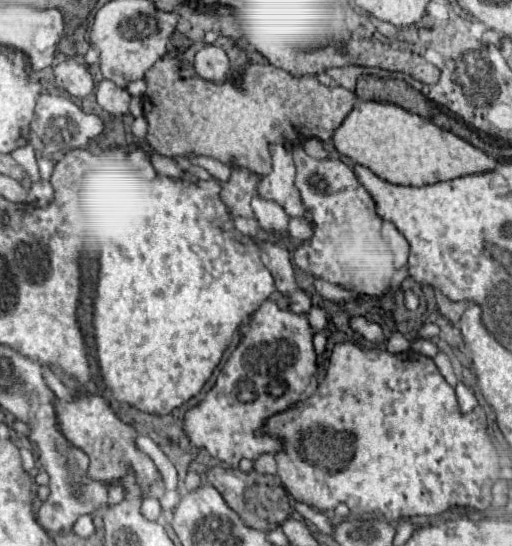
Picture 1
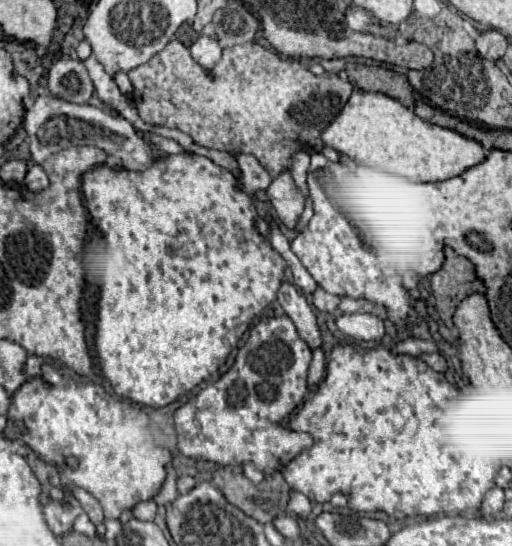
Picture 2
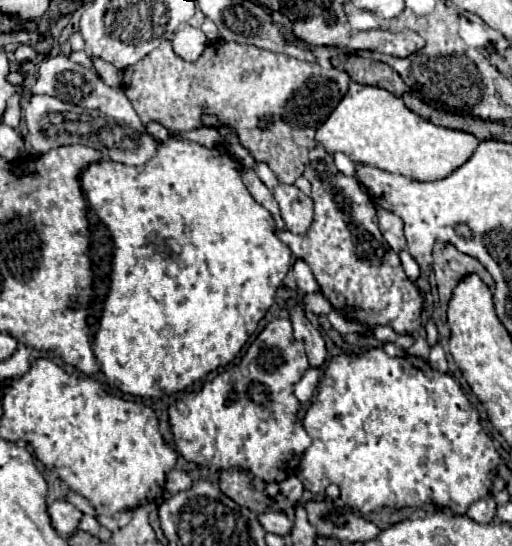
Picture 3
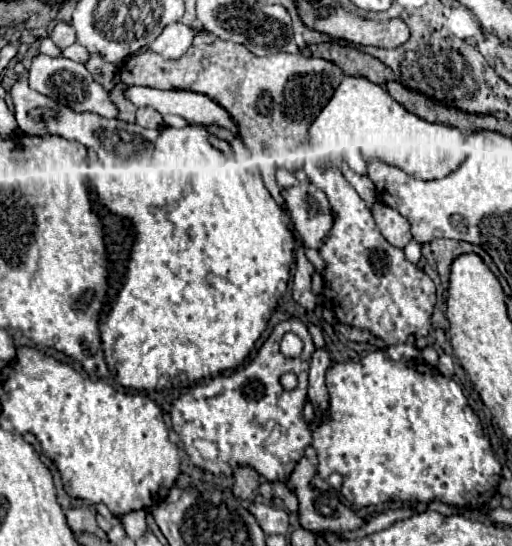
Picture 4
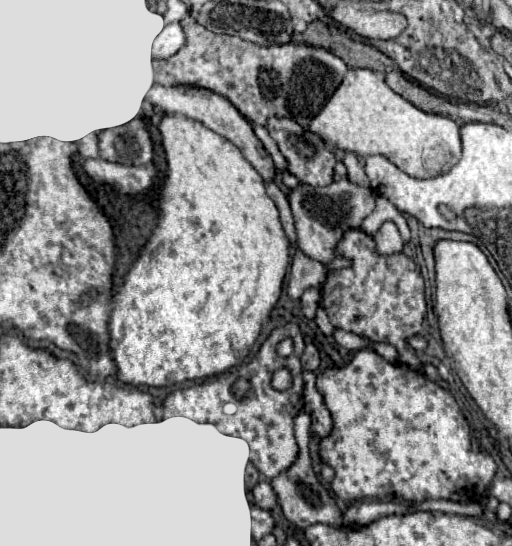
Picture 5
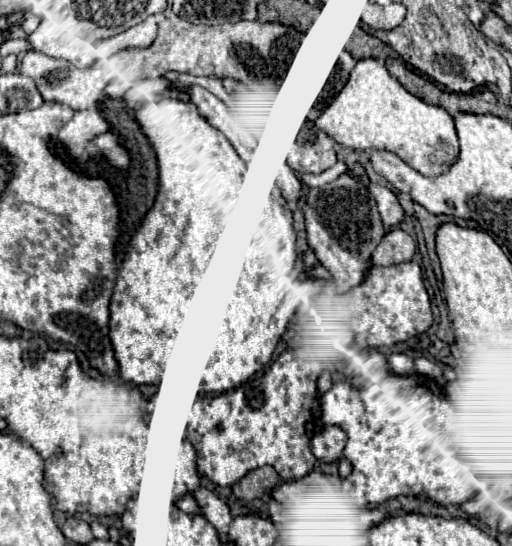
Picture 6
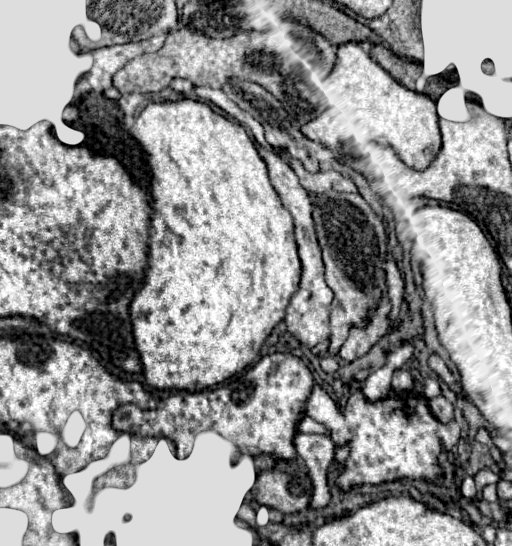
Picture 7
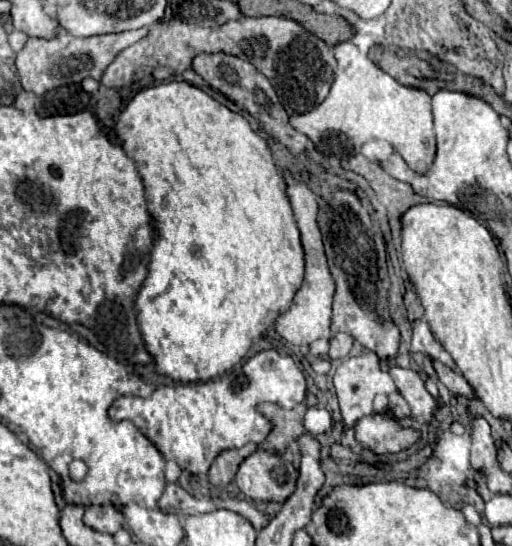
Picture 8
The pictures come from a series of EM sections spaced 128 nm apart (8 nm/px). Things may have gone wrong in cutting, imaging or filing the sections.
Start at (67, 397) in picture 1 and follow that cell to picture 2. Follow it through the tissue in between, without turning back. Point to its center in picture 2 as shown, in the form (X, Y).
(34, 364)

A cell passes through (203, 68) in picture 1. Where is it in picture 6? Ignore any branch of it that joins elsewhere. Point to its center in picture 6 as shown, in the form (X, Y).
(60, 83)

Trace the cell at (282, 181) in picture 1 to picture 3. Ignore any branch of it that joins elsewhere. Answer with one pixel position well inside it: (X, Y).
(297, 211)

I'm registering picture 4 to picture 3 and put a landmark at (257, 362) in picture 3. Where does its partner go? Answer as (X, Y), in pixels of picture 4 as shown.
(262, 362)

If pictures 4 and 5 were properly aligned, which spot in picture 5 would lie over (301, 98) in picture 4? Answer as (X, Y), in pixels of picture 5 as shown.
(306, 98)

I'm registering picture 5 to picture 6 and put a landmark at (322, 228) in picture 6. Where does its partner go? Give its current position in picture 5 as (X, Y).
(316, 230)

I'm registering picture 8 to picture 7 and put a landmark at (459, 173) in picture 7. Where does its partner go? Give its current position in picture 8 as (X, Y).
(463, 179)

